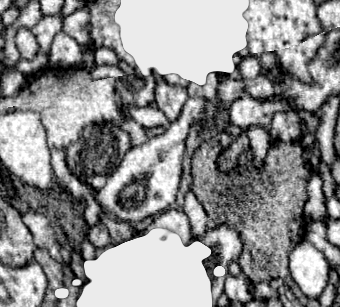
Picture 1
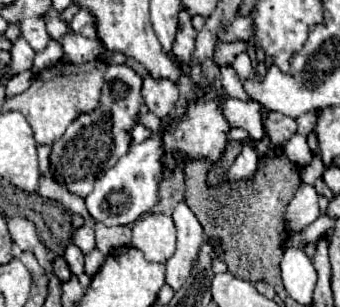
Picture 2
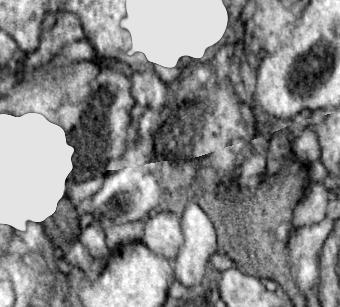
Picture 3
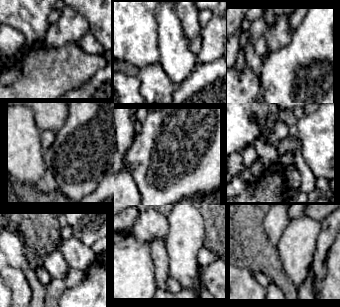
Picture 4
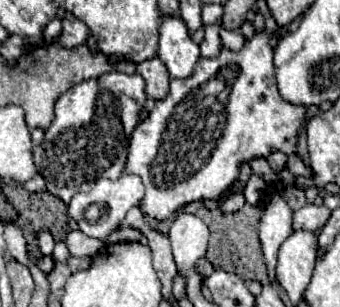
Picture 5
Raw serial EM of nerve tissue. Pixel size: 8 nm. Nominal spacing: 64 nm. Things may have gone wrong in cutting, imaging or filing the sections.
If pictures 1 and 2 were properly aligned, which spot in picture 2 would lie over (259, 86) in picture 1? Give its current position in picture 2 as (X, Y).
(248, 89)

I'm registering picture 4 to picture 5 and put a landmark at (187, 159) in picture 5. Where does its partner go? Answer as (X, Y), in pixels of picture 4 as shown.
(180, 165)

